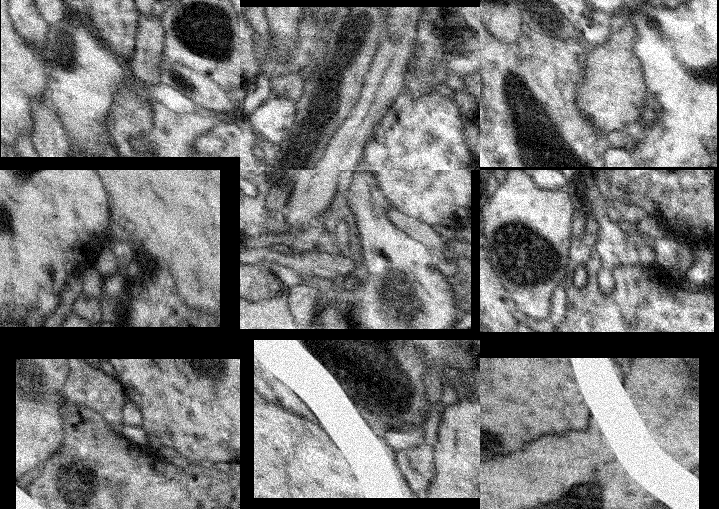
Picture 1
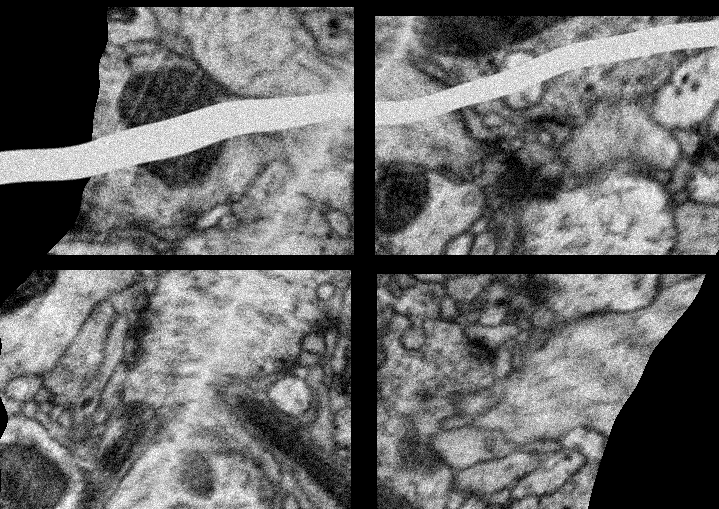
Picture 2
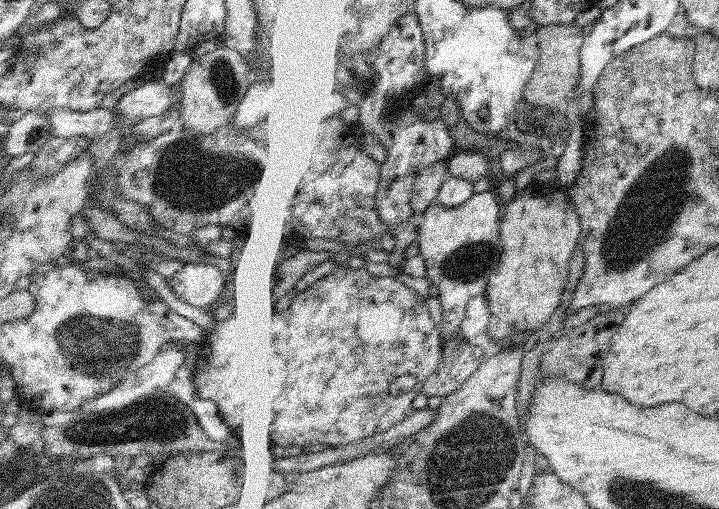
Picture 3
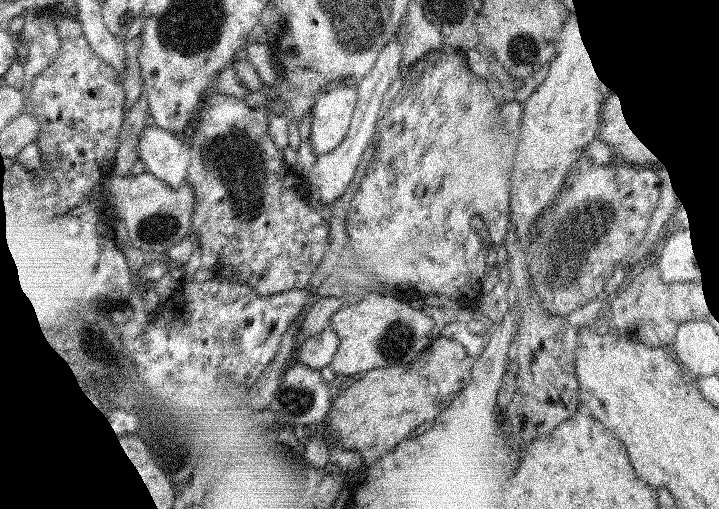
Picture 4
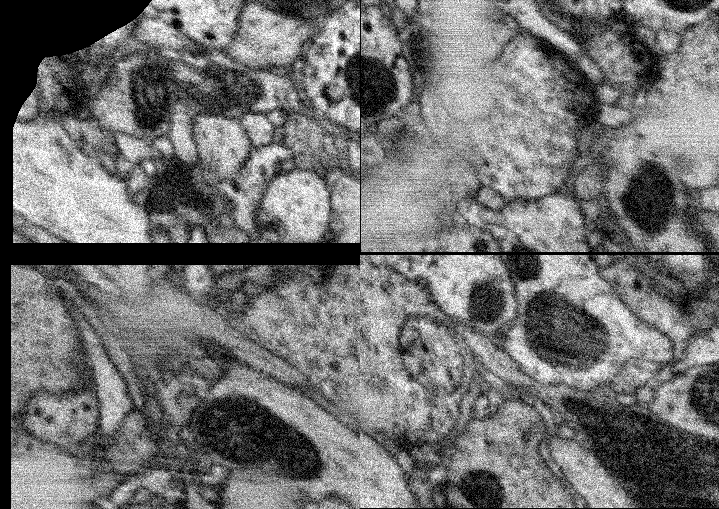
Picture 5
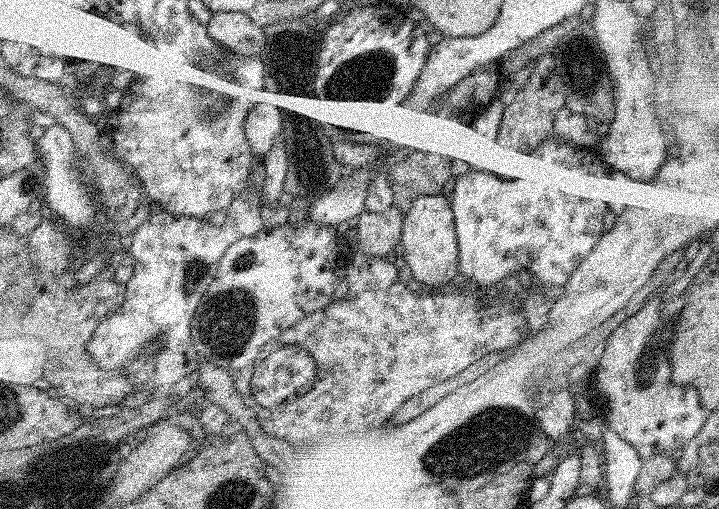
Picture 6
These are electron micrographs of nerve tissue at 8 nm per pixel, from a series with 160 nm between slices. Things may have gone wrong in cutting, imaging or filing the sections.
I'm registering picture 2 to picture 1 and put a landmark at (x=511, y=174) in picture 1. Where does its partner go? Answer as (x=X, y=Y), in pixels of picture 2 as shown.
(x=469, y=215)

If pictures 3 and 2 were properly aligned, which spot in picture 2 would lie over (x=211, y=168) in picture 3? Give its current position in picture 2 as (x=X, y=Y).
(x=427, y=432)

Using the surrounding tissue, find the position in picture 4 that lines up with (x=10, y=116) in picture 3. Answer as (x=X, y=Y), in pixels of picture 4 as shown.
(x=88, y=12)

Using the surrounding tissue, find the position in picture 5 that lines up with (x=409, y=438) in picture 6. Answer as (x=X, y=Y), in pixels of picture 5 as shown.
(x=323, y=430)

